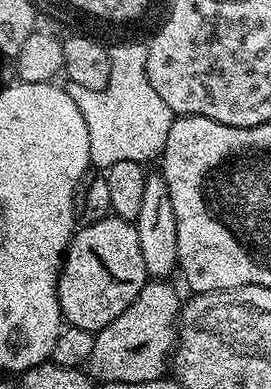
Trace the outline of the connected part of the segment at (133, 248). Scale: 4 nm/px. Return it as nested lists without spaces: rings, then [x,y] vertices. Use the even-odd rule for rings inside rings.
[[[115,216],[98,220],[89,226],[80,226],[72,235],[72,243],[64,255],[64,264],[60,267],[60,283],[56,291],[60,301],[63,321],[69,326],[77,326],[93,332],[106,328],[142,292],[144,283],[149,281],[146,263],[142,261],[142,247],[138,244],[138,232],[133,223]]]

